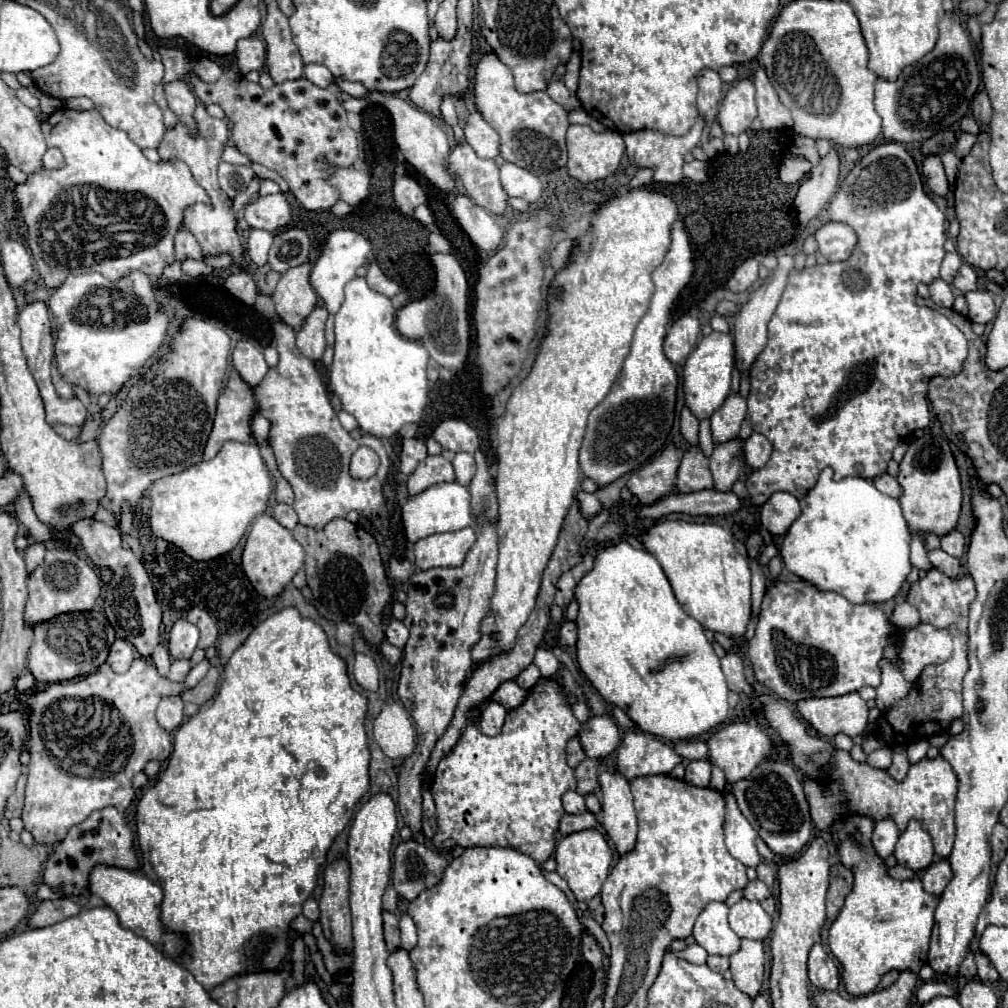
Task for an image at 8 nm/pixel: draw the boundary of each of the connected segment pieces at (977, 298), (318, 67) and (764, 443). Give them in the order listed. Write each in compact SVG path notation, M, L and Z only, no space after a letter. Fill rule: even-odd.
M975 290L975 292L969 292L965 294L967 298L967 304L969 304L969 320L971 322L977 322L977 324L987 324L995 318L995 302L991 298L989 292L985 290Z
M307 64L303 70L303 76L321 88L329 88L335 82L331 70L325 64Z
M753 432L745 440L745 460L753 470L763 468L767 464L767 460L771 458L771 452L773 452L771 442L759 432Z

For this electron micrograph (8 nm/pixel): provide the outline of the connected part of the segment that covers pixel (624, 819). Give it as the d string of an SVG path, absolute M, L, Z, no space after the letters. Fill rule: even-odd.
M599 774L601 786L601 826L615 844L619 856L629 854L637 842L637 816L629 782L621 774Z

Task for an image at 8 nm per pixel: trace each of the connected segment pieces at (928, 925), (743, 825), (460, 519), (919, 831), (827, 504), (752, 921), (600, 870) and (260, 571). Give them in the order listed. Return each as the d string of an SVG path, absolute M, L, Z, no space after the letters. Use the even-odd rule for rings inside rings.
M853 816L845 822L837 822L837 828L839 828L839 832L835 834L837 852L841 856L841 862L853 870L855 884L853 884L851 894L847 894L847 898L845 898L845 906L843 906L841 914L837 916L837 920L833 922L833 926L829 930L829 948L831 948L833 956L843 966L841 976L843 976L845 990L859 996L859 994L873 992L875 986L879 984L879 978L889 970L919 972L919 968L923 964L927 964L929 940L931 940L931 930L933 930L933 922L935 922L933 916L935 916L939 898L933 894L927 894L923 890L923 884L919 878L897 882L887 876L887 866L881 862L881 858L877 858L877 854L871 846L871 834L875 828L875 822L871 818Z
M725 794L725 844L733 858L737 858L745 866L757 866L761 856L755 848L757 832L741 814L737 800L733 794Z
M445 482L445 484L435 484L427 490L423 490L417 496L411 496L407 500L407 504L403 506L403 526L405 526L405 534L411 542L423 540L431 534L437 532L455 532L461 530L465 526L473 524L473 516L471 516L471 508L469 508L469 490L457 482Z
M911 822L907 830L899 836L893 856L897 858L899 866L911 868L913 872L925 870L935 860L931 838L919 822Z
M825 468L817 484L801 500L801 508L801 516L791 524L781 546L781 556L789 572L809 582L817 590L837 592L853 604L887 602L901 592L913 568L909 562L911 532L901 512L901 504L895 498L881 494L873 482L865 478L851 476L837 482L833 480L831 468Z
M743 898L729 910L729 926L739 938L765 940L771 932L773 920L761 908L759 902L751 902L751 900Z
M583 830L583 832L565 836L557 844L555 860L557 860L557 874L563 880L567 880L575 898L589 902L593 896L597 896L601 892L601 886L603 886L605 878L609 876L613 854L611 854L611 848L609 848L605 836L599 830Z
M261 514L255 518L243 548L243 572L247 574L249 582L261 596L271 598L281 594L283 588L293 580L295 572L303 568L303 558L305 558L305 552L301 544L273 516Z

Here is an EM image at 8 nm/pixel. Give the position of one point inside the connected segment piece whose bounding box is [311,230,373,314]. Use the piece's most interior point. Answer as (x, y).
(346, 252)

